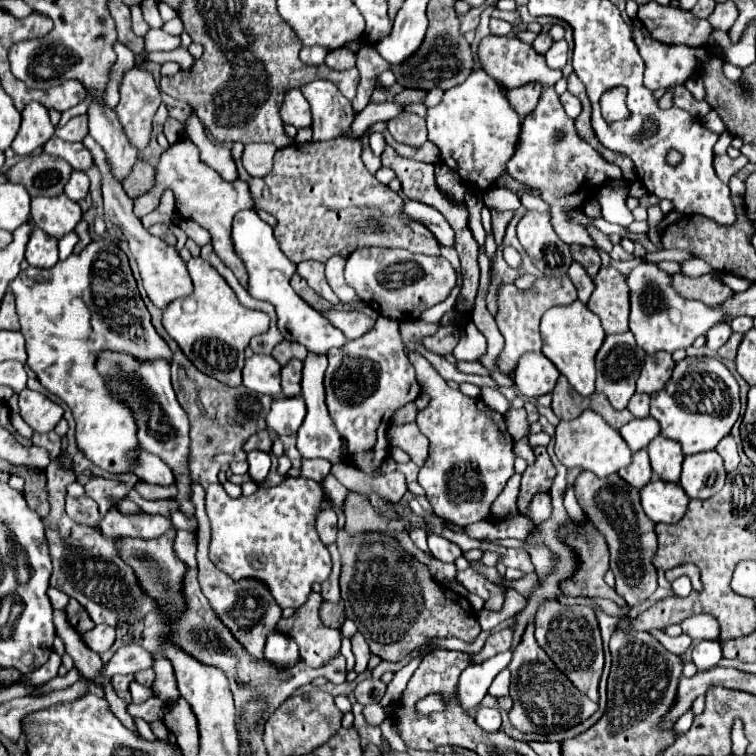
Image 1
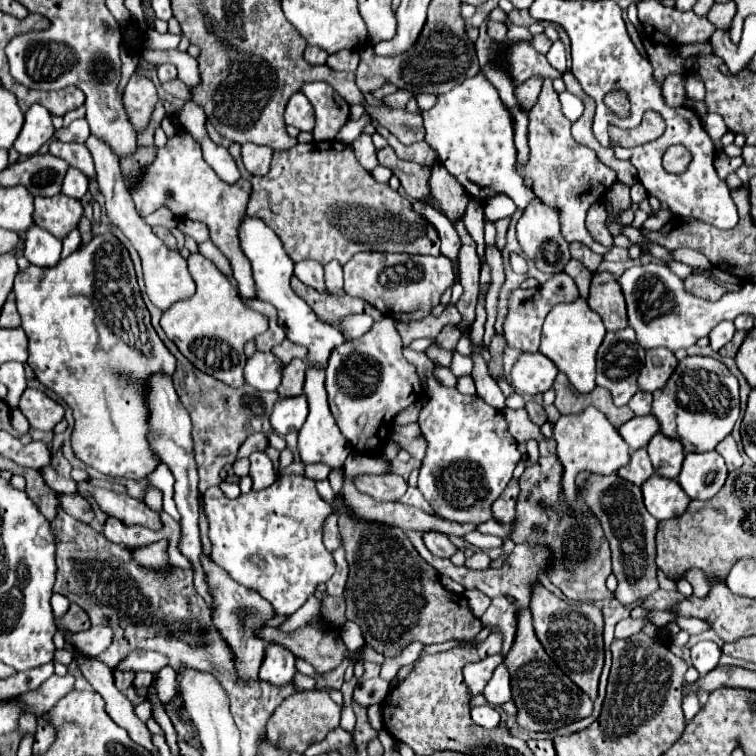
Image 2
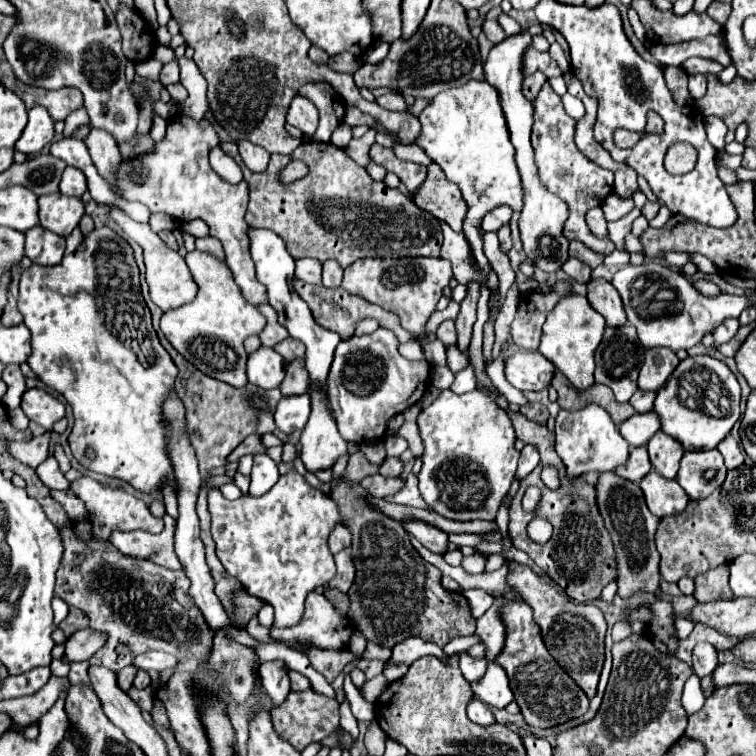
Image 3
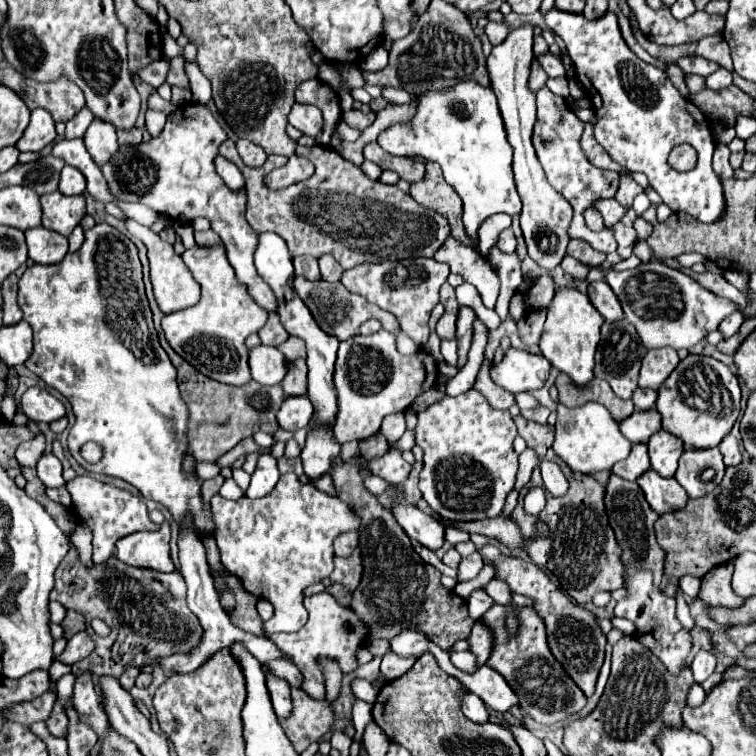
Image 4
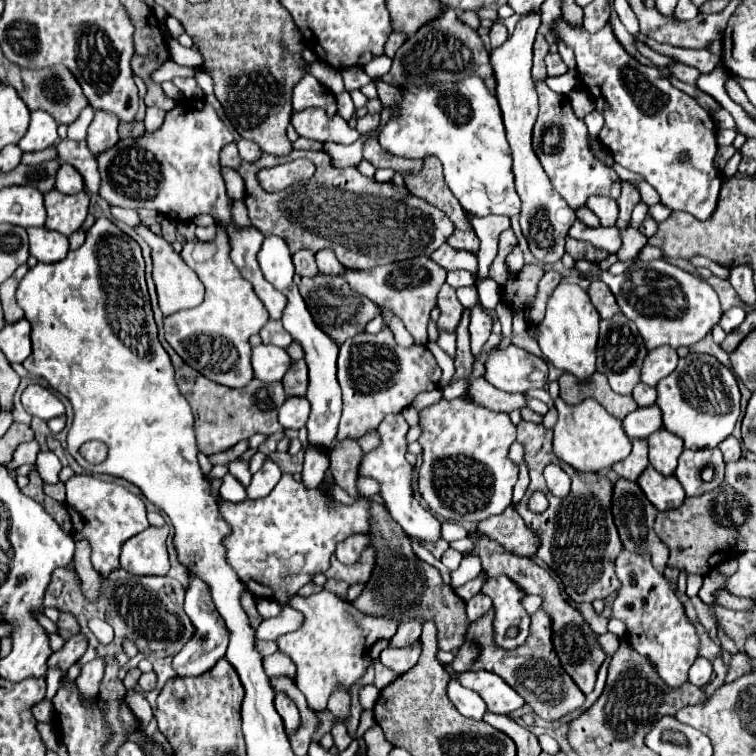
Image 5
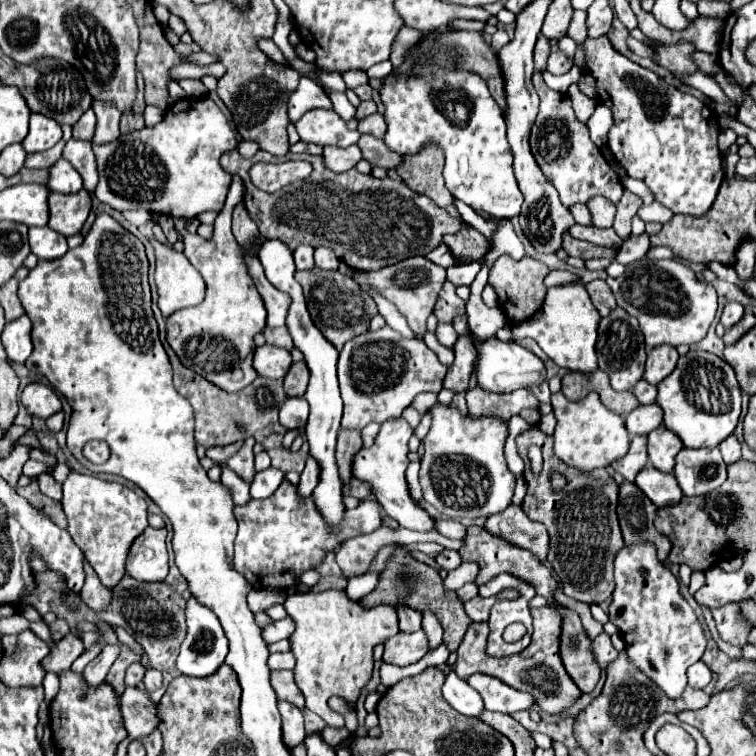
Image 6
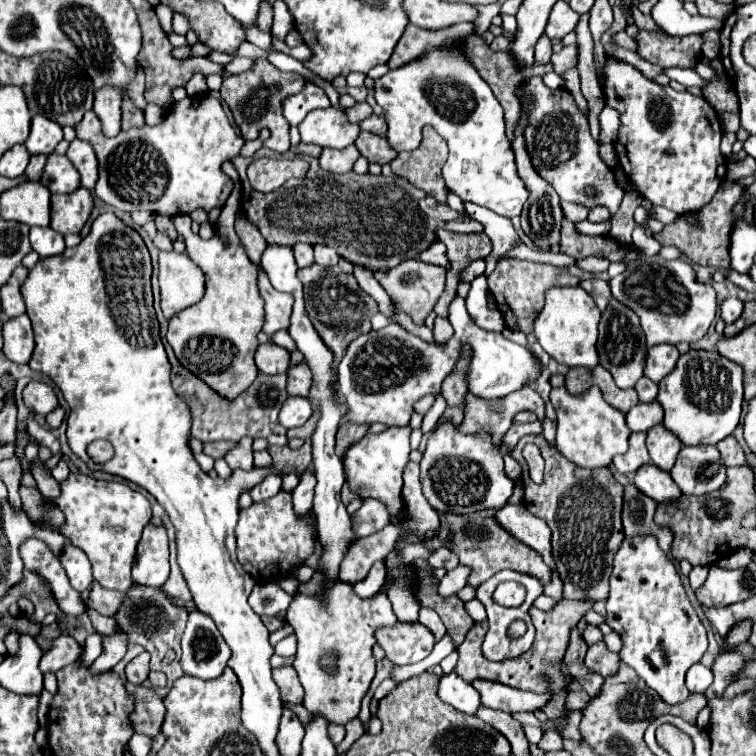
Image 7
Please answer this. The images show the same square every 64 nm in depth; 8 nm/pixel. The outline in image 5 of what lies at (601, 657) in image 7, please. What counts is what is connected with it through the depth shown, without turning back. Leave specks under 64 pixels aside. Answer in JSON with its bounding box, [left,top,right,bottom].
[598,632,618,656]

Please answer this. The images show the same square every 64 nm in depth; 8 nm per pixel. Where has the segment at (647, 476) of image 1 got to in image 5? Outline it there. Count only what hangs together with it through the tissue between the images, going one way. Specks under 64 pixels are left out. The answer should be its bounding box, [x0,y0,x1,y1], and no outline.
[612,440,650,482]

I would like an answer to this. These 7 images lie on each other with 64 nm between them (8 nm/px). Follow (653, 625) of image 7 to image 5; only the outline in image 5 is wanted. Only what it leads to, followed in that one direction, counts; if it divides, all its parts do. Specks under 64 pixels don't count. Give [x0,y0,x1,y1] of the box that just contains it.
[612,550,700,690]

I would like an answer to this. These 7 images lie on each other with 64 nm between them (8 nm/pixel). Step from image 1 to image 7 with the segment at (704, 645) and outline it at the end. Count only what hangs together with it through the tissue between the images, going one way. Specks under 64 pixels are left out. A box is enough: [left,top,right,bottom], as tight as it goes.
[686,664,712,694]

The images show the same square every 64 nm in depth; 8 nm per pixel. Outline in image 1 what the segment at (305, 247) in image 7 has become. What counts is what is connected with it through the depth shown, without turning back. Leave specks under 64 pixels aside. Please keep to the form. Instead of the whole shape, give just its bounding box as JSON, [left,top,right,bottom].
[296,260,340,304]

